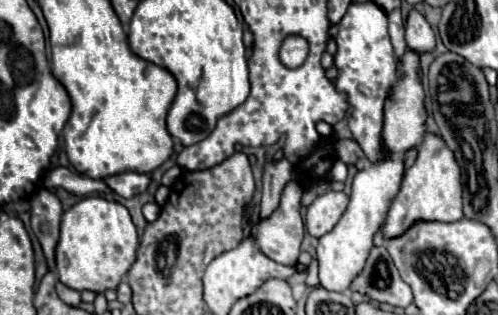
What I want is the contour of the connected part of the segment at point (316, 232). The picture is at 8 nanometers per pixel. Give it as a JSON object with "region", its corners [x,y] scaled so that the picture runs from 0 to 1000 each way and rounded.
{"region":[[[653,613],[641,619],[620,657],[612,683],[612,721],[629,752],[645,752],[669,727],[669,714],[689,683],[701,625],[693,613]]]}

